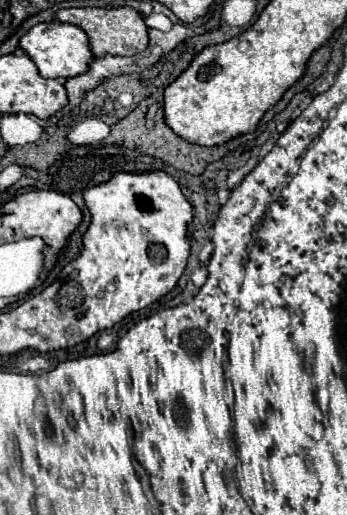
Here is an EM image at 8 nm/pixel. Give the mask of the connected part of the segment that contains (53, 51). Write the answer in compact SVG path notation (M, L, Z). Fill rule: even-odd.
M58 20L36 24L30 32L22 36L20 48L34 60L44 78L74 78L86 74L94 60L88 34L74 24L62 24Z

